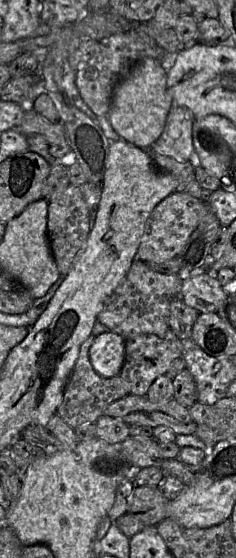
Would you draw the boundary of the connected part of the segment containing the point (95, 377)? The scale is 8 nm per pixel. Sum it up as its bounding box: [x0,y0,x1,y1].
[56,336,129,429]

